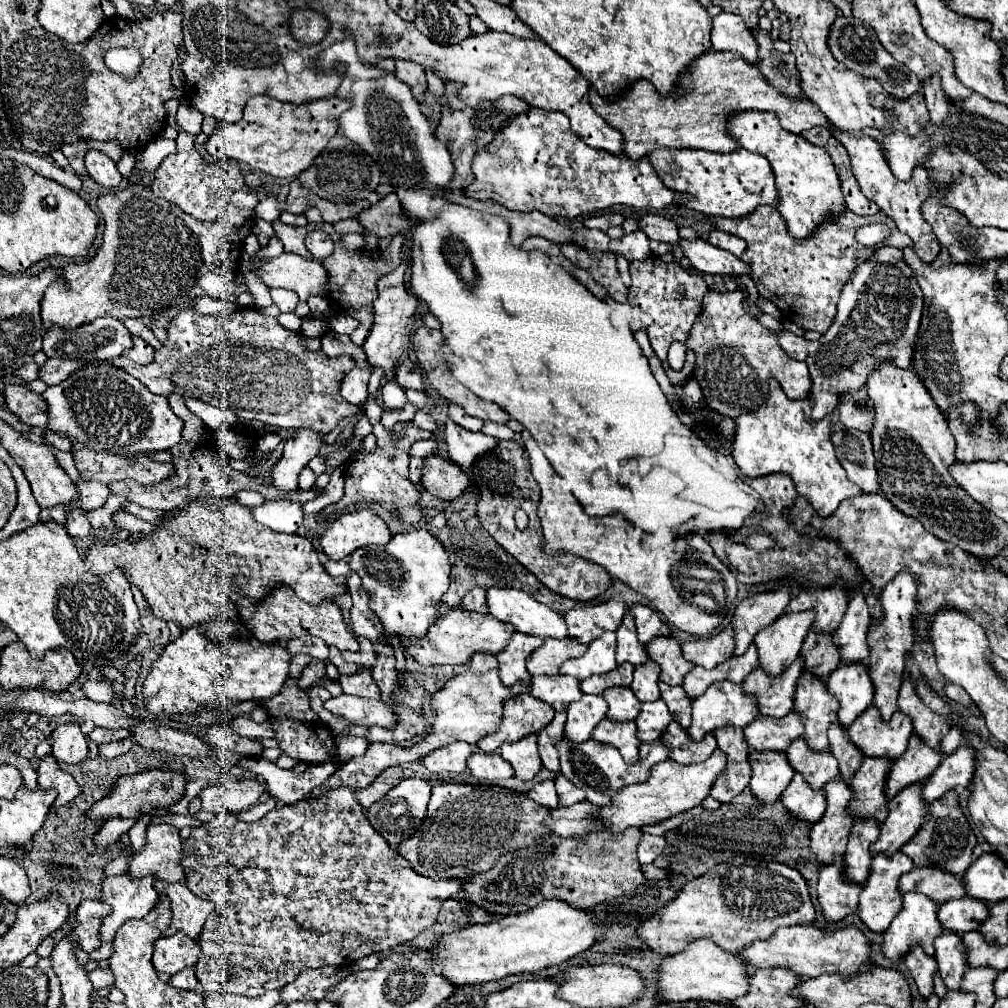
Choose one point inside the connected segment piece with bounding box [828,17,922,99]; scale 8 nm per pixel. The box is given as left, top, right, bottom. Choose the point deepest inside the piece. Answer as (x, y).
(856, 46)

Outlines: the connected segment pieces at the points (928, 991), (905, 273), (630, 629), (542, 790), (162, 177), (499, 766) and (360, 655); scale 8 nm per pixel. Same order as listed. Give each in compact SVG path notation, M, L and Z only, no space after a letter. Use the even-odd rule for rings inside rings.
M920 947L912 949L906 957L904 957L904 963L906 967L910 969L916 985L918 985L918 991L924 999L928 999L932 993L934 993L934 987L932 987L932 975L936 971L936 961L934 957L928 957Z
M880 247L868 261L864 261L860 267L854 269L850 281L844 285L840 301L838 301L838 313L834 317L834 323L820 337L820 345L816 345L816 341L796 337L790 331L782 331L778 335L780 347L788 353L788 357L804 361L810 369L810 377L812 377L812 383L814 383L812 385L812 413L810 413L810 419L820 421L826 415L830 415L838 405L836 399L842 393L862 389L866 385L868 375L872 371L876 371L876 367L882 361L890 361L892 365L896 365L900 369L910 369L912 349L914 349L916 333L918 333L918 327L920 327L920 317L922 317L922 289L918 287L912 269L904 261L902 251L892 249L892 247Z
M626 613L622 625L616 631L618 635L618 647L616 647L616 663L632 663L634 667L644 665L648 661L646 647L638 641L636 625L630 613Z
M552 779L534 785L534 789L528 791L528 797L530 797L534 803L542 805L542 807L550 807L550 809L554 809L554 807L560 805L558 795L556 795L556 789L554 789L554 781L552 781Z
M178 129L176 151L168 155L160 167L154 171L150 189L154 195L164 197L166 201L178 205L184 213L198 221L214 221L228 205L234 191L244 187L240 165L228 159L212 159L212 155L200 155L198 159L188 159L188 145L192 147L194 135Z
M474 753L468 759L468 769L474 777L482 779L482 781L496 781L496 779L510 779L514 777L512 767L508 765L508 761L504 761L500 755L496 753Z
M372 649L372 653L364 653L364 651L358 651L358 653L350 653L350 651L344 651L342 653L346 661L352 661L360 667L366 667L366 669L372 669L372 665L376 663L376 651Z

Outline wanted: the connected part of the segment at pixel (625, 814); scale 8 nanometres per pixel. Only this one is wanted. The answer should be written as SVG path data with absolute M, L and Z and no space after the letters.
M718 749L704 763L696 763L688 767L676 765L674 761L658 763L652 767L650 779L646 783L628 785L616 791L616 795L612 797L612 803L600 807L598 817L594 819L602 821L616 835L622 835L628 827L640 829L642 825L656 825L660 821L666 821L678 813L690 811L692 807L700 805L702 799L710 793L710 787L720 775L720 771L724 771L724 765L726 765L726 759Z

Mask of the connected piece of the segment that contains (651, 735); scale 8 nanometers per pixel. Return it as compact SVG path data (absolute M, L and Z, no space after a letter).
M662 699L652 703L642 703L642 709L634 719L638 727L640 743L654 743L656 739L660 739L660 735L670 725L670 721L672 721L672 715Z

